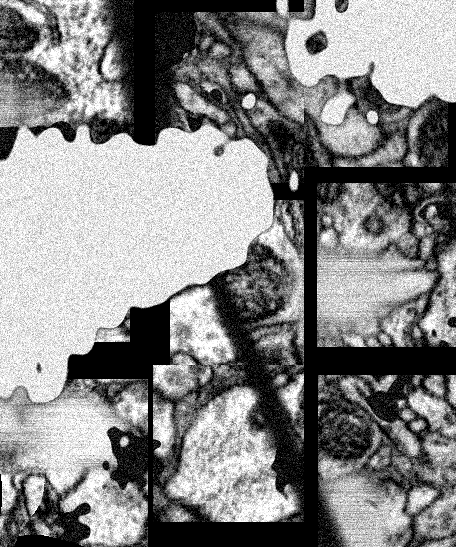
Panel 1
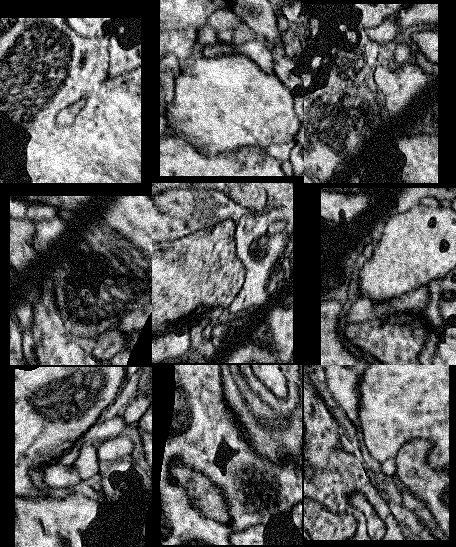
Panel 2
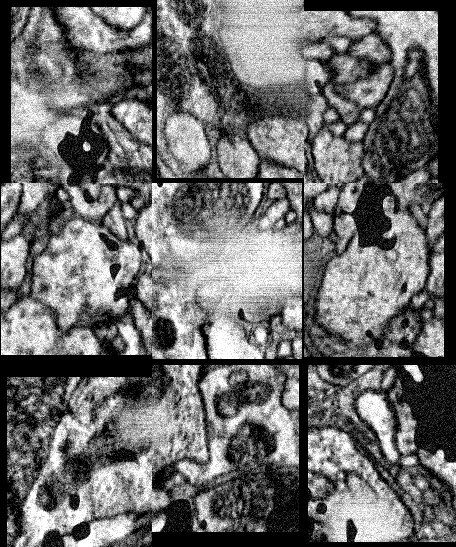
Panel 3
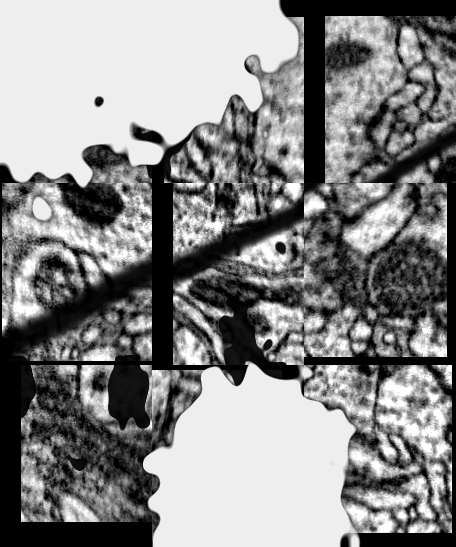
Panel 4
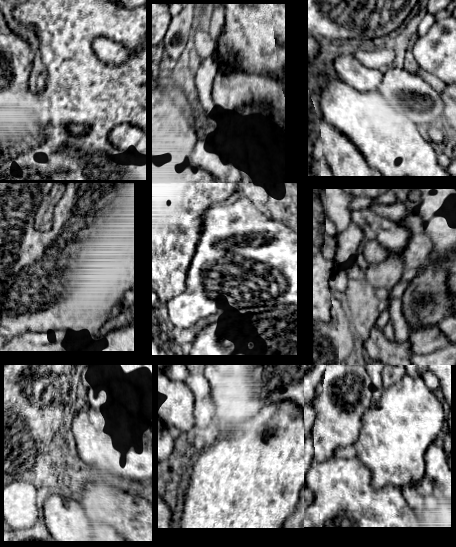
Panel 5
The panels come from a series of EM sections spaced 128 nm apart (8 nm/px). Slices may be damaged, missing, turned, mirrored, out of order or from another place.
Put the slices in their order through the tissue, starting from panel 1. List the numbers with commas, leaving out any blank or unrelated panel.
1, 5, 3, 2, 4

